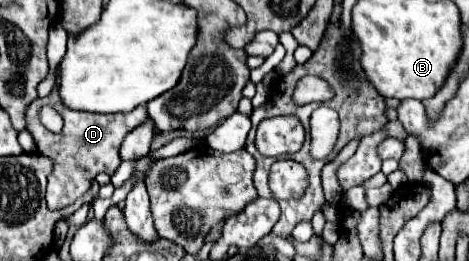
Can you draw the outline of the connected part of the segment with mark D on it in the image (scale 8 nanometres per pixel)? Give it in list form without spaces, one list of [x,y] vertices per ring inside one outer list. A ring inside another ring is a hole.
[[[55,90],[47,98],[37,98],[29,104],[25,112],[27,120],[27,130],[31,132],[39,154],[49,158],[53,162],[53,172],[49,174],[49,184],[47,184],[47,206],[51,210],[59,210],[75,202],[79,196],[83,196],[89,188],[89,180],[95,178],[99,172],[107,172],[113,176],[113,172],[121,164],[119,156],[119,146],[125,138],[127,132],[131,132],[135,126],[139,126],[143,120],[147,120],[147,108],[139,106],[127,114],[83,114],[75,110],[67,110],[65,106],[59,106],[59,96]],[[41,106],[53,106],[65,120],[65,126],[59,134],[49,132],[41,122],[39,122],[39,108]]]

